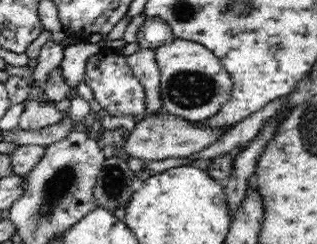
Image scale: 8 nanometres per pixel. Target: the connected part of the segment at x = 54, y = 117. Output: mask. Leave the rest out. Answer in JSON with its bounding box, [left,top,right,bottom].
[18,99,64,131]

